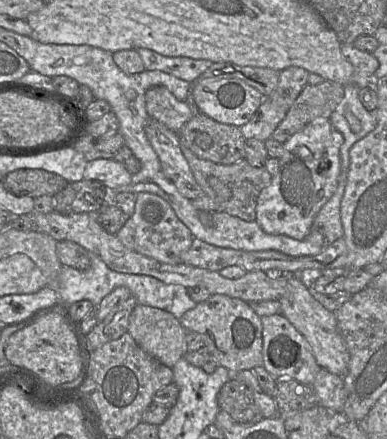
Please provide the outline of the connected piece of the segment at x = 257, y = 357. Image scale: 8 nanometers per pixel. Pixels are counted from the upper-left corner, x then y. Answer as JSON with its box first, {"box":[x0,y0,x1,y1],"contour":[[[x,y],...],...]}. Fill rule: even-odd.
{"box":[180,294,263,373],"contour":[[[213,294],[186,311],[180,323],[186,331],[201,334],[204,337],[204,346],[208,348],[218,366],[231,373],[253,370],[263,365],[261,317],[254,312],[249,303],[222,294]]]}

